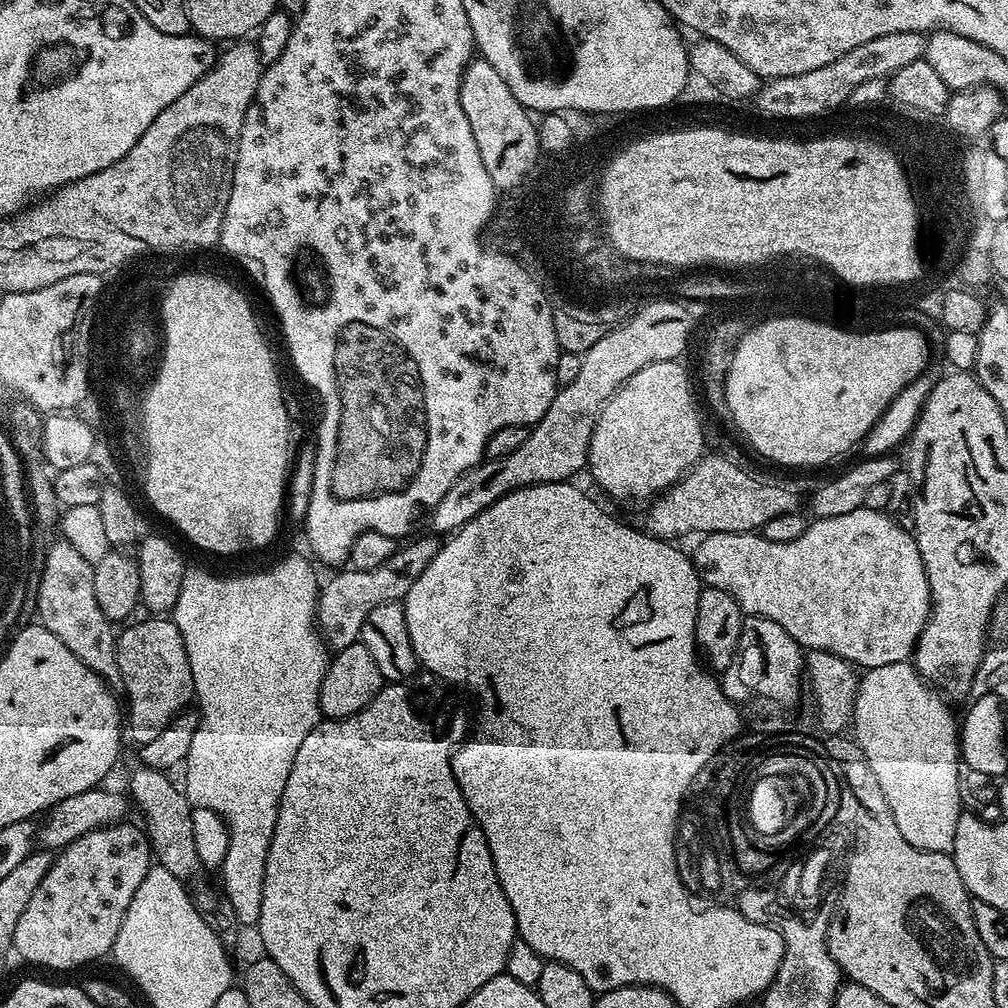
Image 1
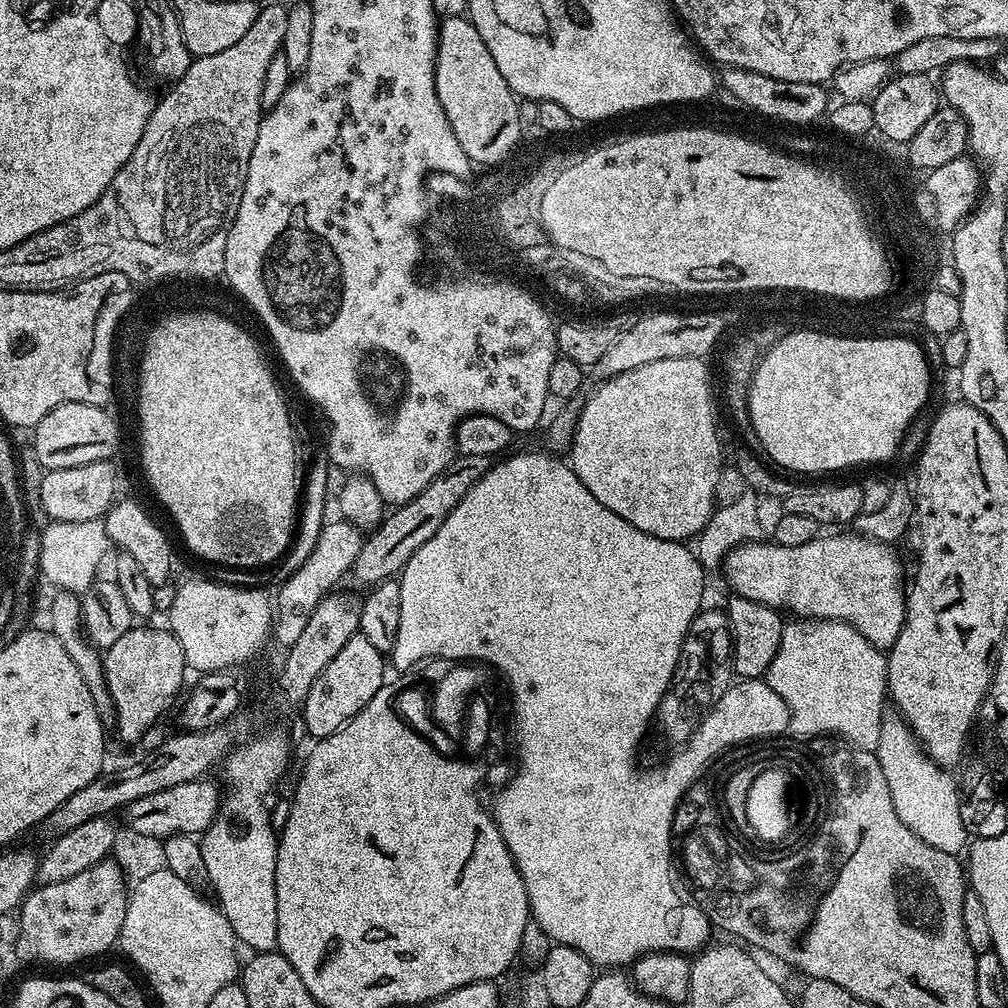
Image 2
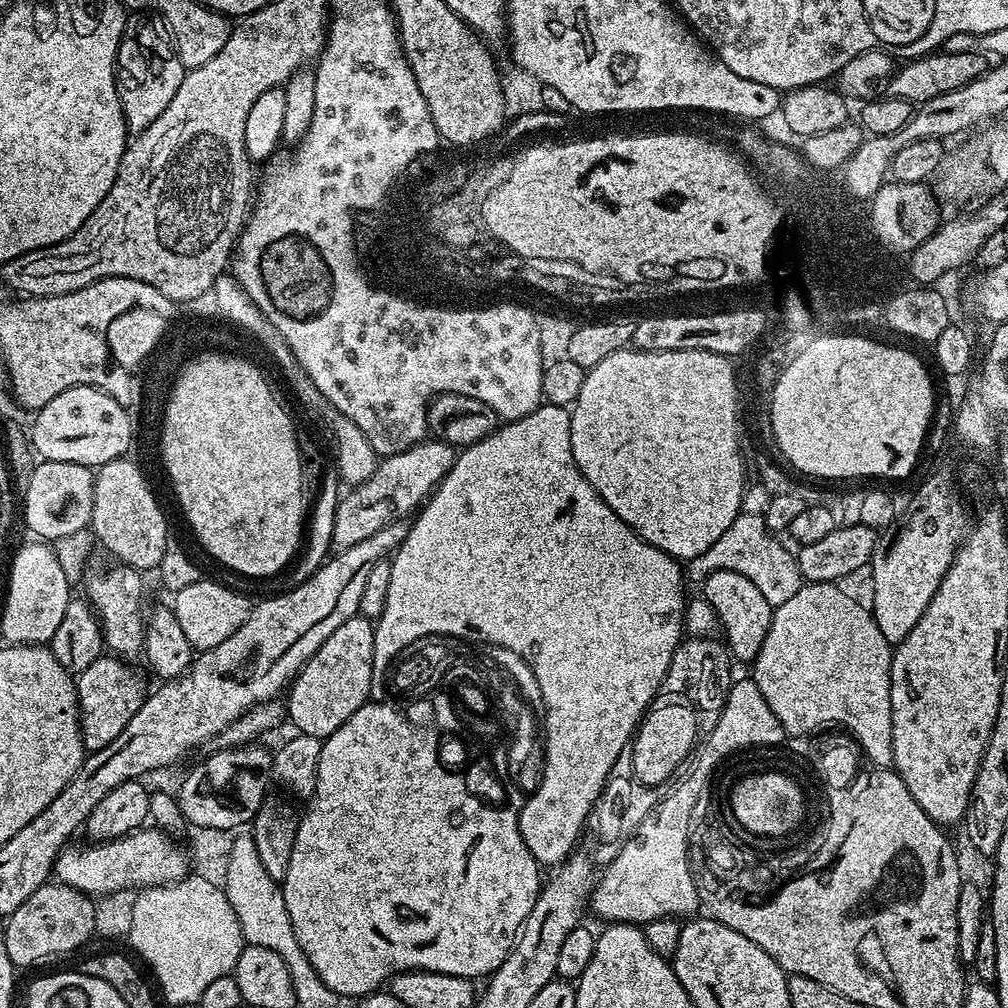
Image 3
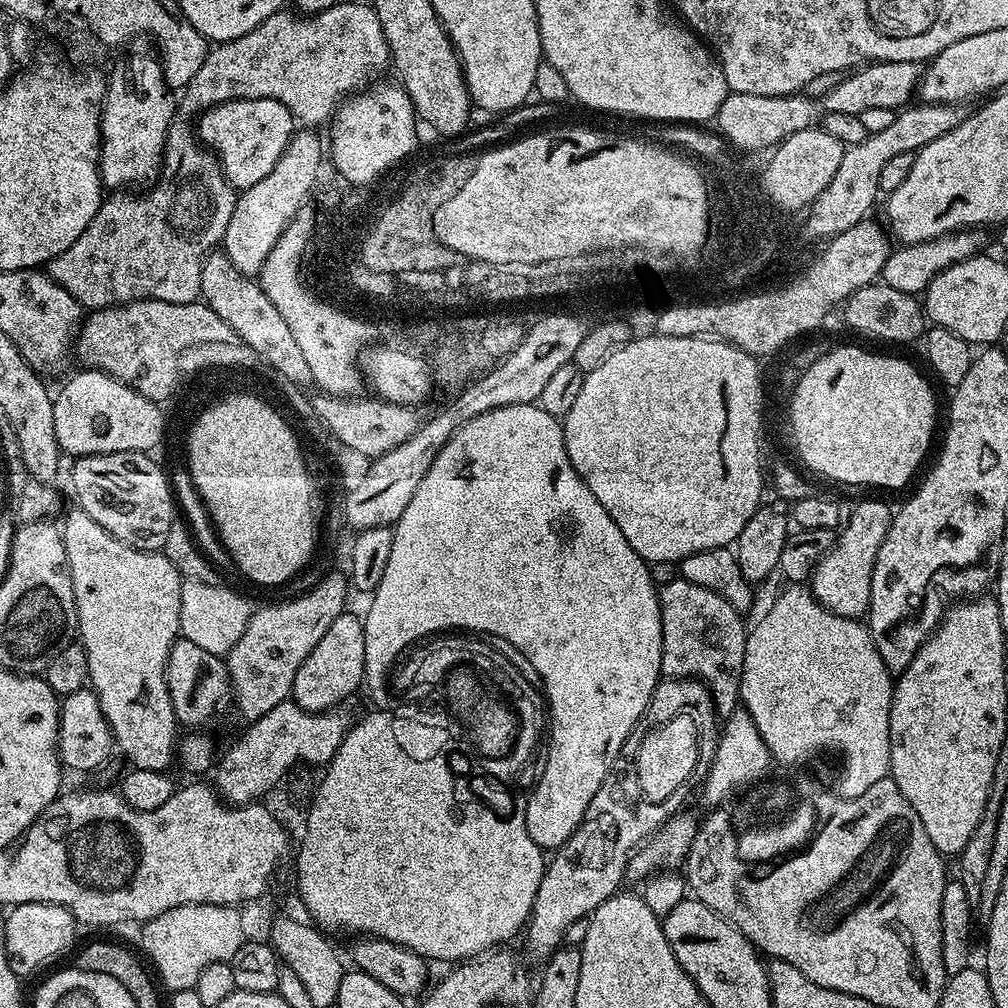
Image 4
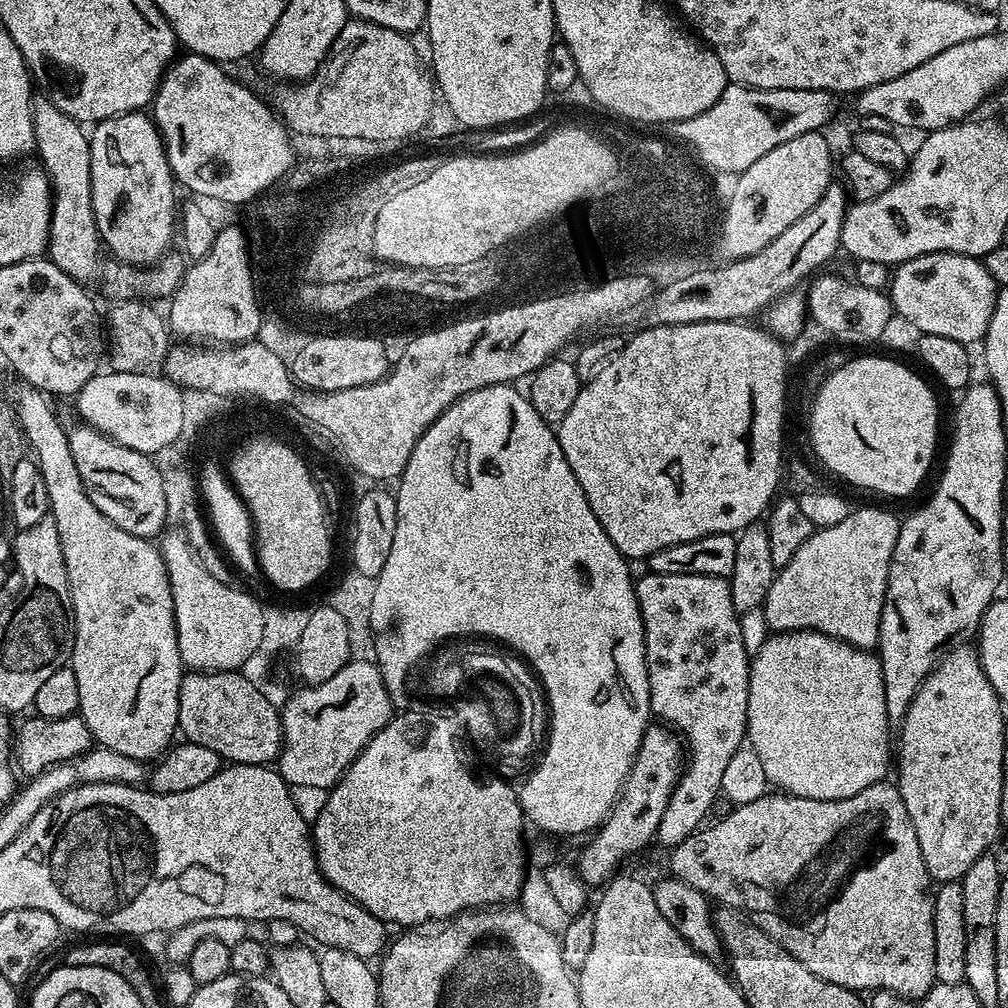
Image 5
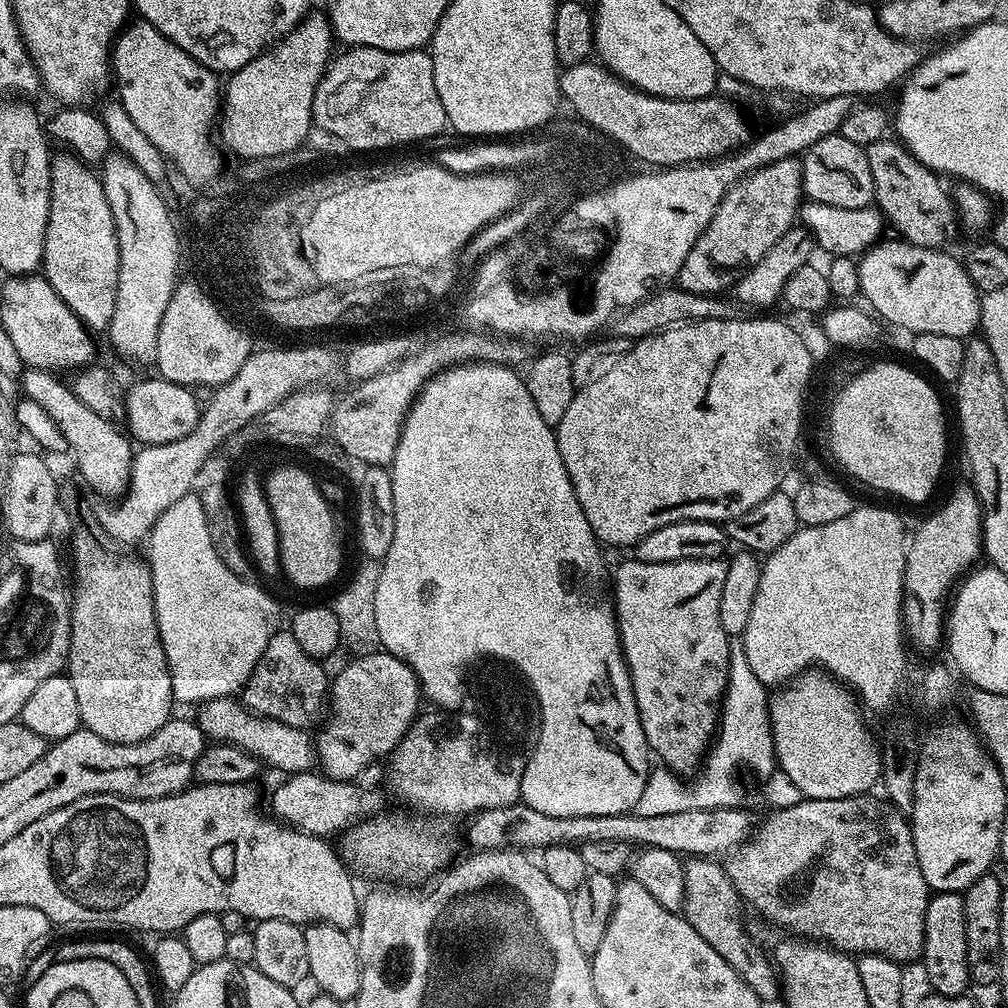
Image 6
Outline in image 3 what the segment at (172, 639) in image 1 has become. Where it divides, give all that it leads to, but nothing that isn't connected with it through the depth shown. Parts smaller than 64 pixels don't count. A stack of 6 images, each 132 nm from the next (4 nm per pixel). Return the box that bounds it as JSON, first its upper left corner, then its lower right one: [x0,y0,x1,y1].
[75,654,144,752]

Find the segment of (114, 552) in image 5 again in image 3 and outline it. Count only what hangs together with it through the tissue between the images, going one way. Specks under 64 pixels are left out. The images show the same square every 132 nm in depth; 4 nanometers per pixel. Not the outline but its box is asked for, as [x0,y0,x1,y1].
[82,563,146,658]

